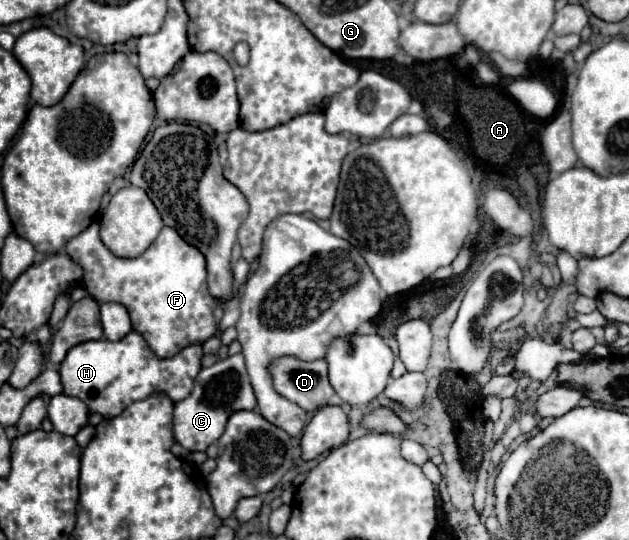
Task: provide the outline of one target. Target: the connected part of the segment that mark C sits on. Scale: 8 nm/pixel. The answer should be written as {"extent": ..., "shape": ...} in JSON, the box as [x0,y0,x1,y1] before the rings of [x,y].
{"extent":[174,354,258,452],"shape":[[[242,354],[228,356],[224,360],[218,360],[210,368],[202,368],[200,374],[196,376],[192,394],[188,398],[176,402],[174,438],[188,452],[206,452],[206,448],[224,434],[224,424],[228,422],[228,416],[232,412],[254,410],[256,406],[258,406],[256,396],[254,396],[250,380],[248,380]]]}

